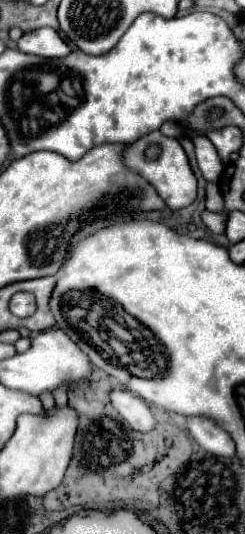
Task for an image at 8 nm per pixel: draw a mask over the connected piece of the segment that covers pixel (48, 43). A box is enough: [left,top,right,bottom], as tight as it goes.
[18,28,70,58]

